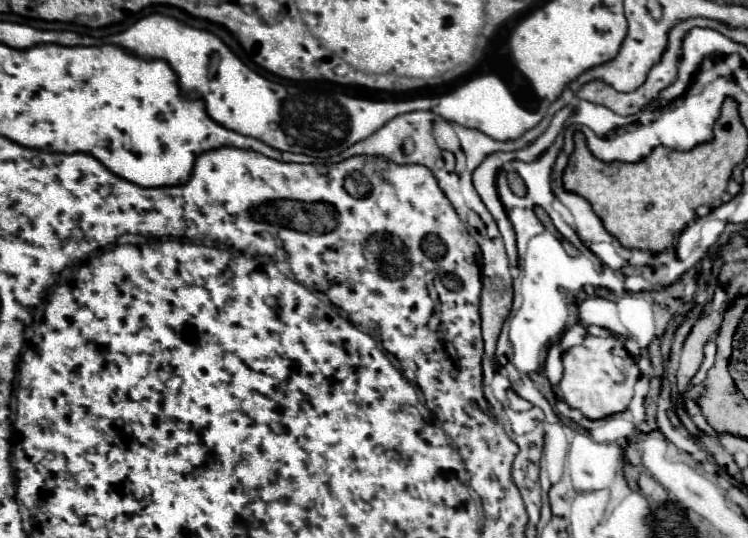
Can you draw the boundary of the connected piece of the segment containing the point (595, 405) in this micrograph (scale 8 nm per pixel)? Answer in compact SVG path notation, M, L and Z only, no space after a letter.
M587 333L581 345L575 345L565 351L563 365L565 373L559 383L563 399L589 419L603 419L613 413L625 411L633 397L633 385L641 377L635 359L629 357L629 353L623 347L623 341L619 341L613 335L595 337Z

